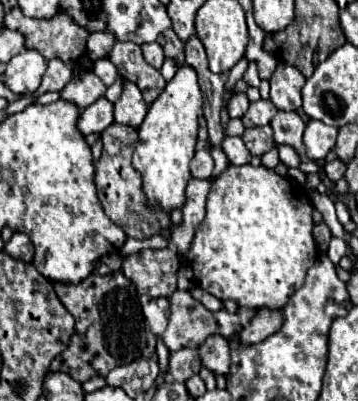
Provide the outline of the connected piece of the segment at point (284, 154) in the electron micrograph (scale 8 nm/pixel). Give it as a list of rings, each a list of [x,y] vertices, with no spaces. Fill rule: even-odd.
[[[279,145],[279,159],[281,159],[287,167],[299,167],[299,163],[301,163],[299,155],[297,155],[295,149],[289,147],[289,145]]]

